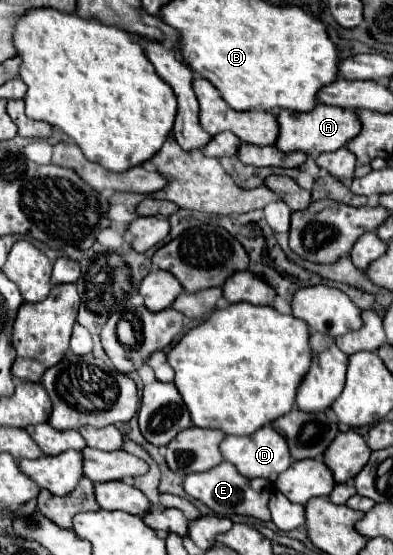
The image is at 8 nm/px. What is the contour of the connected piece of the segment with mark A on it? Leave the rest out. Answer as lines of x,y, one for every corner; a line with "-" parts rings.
318,105
314,111
310,111
310,115
294,115
294,111
280,111
278,119
280,119
280,135
276,147
284,153
336,151
346,147
346,143
352,141
362,129
362,121
354,109
342,109
332,105

